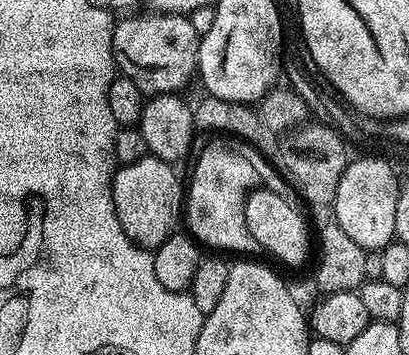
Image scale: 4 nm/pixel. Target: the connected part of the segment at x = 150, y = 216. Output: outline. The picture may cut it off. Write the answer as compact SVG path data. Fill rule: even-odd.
M144 155L133 163L118 166L113 173L113 200L115 213L119 217L119 225L123 225L123 233L131 237L133 243L138 243L143 248L155 249L167 241L178 230L177 222L183 219L183 179L176 175L174 164L157 159L154 155Z

